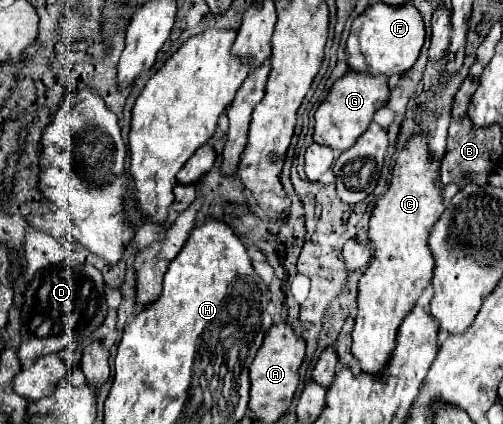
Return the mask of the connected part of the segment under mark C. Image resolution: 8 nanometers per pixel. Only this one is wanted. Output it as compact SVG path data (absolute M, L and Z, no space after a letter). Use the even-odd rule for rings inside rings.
M426 135L412 137L408 141L406 149L396 159L390 189L378 199L378 203L372 211L372 217L370 217L368 237L374 247L374 259L368 265L368 269L362 275L360 285L358 285L358 317L356 317L356 325L354 325L354 333L352 333L352 355L360 363L362 371L372 377L384 375L384 371L392 359L392 353L396 349L398 329L400 329L404 317L416 307L416 301L431 283L434 259L428 249L428 237L430 237L432 225L440 217L440 211L444 211L440 189L434 185L434 181L438 179L438 167L440 167L440 163L434 163L428 159ZM362 287L372 291L374 295L362 295Z

